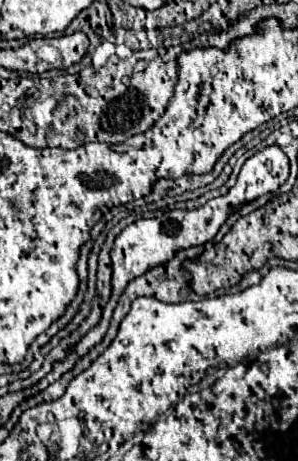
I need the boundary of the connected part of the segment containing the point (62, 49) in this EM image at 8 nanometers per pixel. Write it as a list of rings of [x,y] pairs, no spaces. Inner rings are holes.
[[[75,32],[69,38],[57,38],[47,42],[53,42],[53,48],[59,50],[59,60],[69,60],[69,62],[61,62],[61,64],[69,64],[69,68],[81,62],[89,48],[89,38],[83,32]]]

